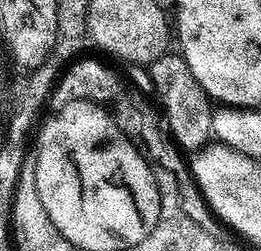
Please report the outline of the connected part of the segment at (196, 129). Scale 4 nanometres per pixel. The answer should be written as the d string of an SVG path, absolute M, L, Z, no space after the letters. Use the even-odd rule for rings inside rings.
M169 53L158 57L147 68L147 71L149 77L152 78L152 87L156 90L157 97L160 98L159 106L162 108L167 130L176 147L188 153L195 153L212 143L214 103L202 89L202 85L194 81L194 73L190 73L190 65L186 65L183 55Z

